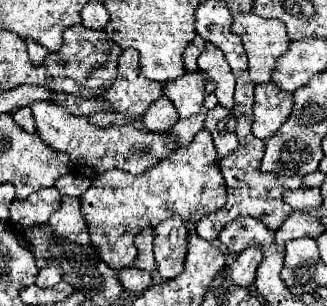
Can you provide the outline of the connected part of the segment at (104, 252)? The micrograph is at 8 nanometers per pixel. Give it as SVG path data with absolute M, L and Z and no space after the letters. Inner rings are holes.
M200 130L188 146L174 150L170 158L158 162L144 174L134 176L124 170L112 170L94 178L88 192L80 198L80 204L100 258L114 270L132 266L136 258L132 238L140 230L156 226L174 214L180 214L184 220L200 220L202 216L220 210L226 202L226 186L214 162L216 150L212 134Z

